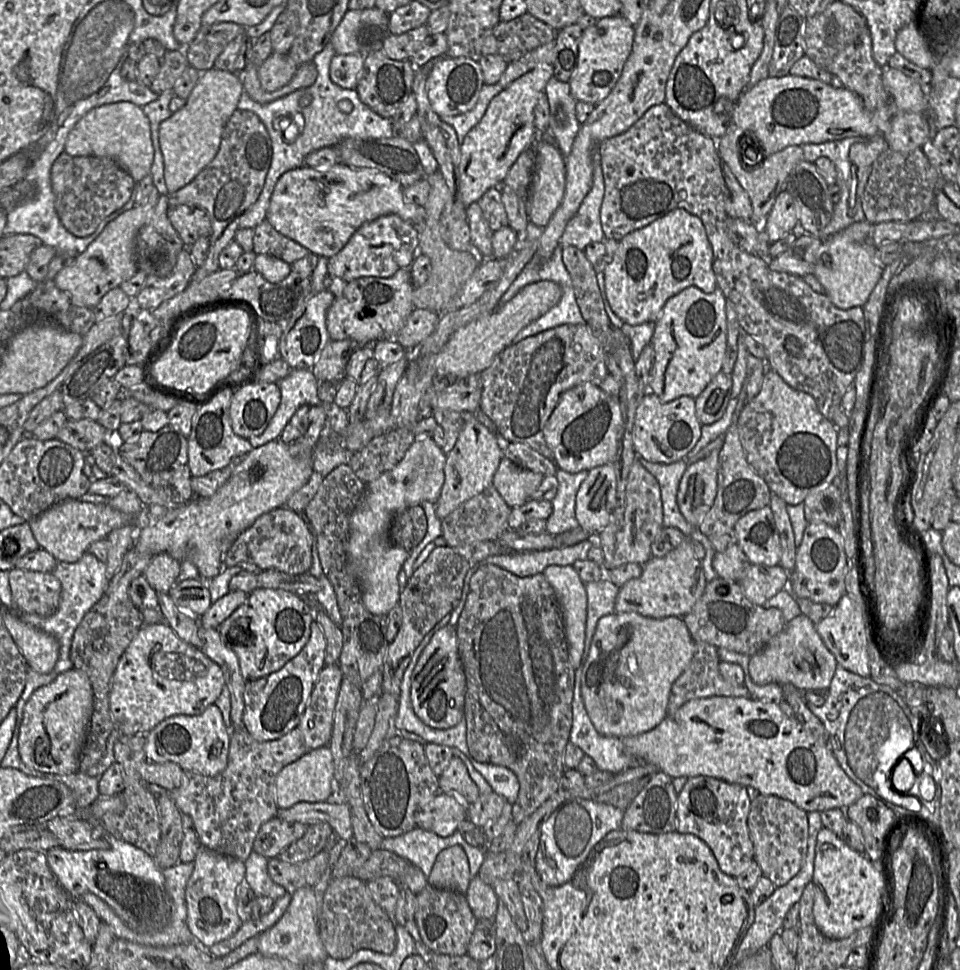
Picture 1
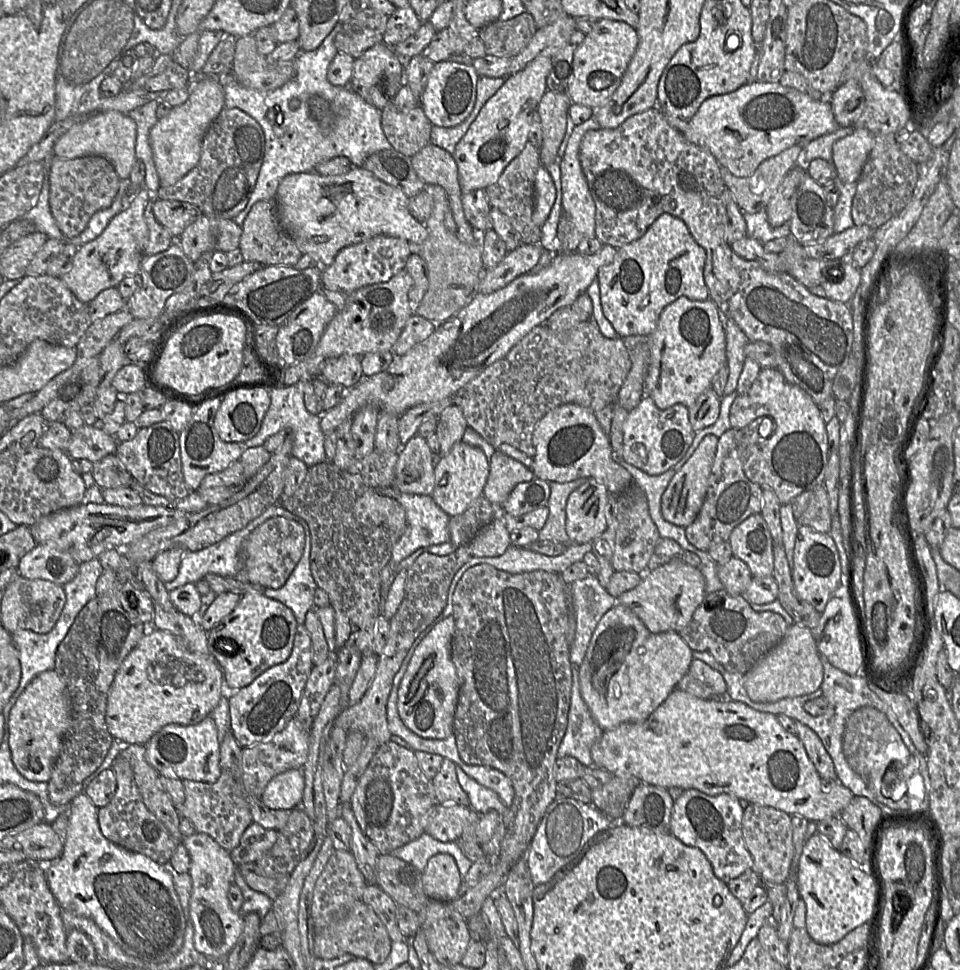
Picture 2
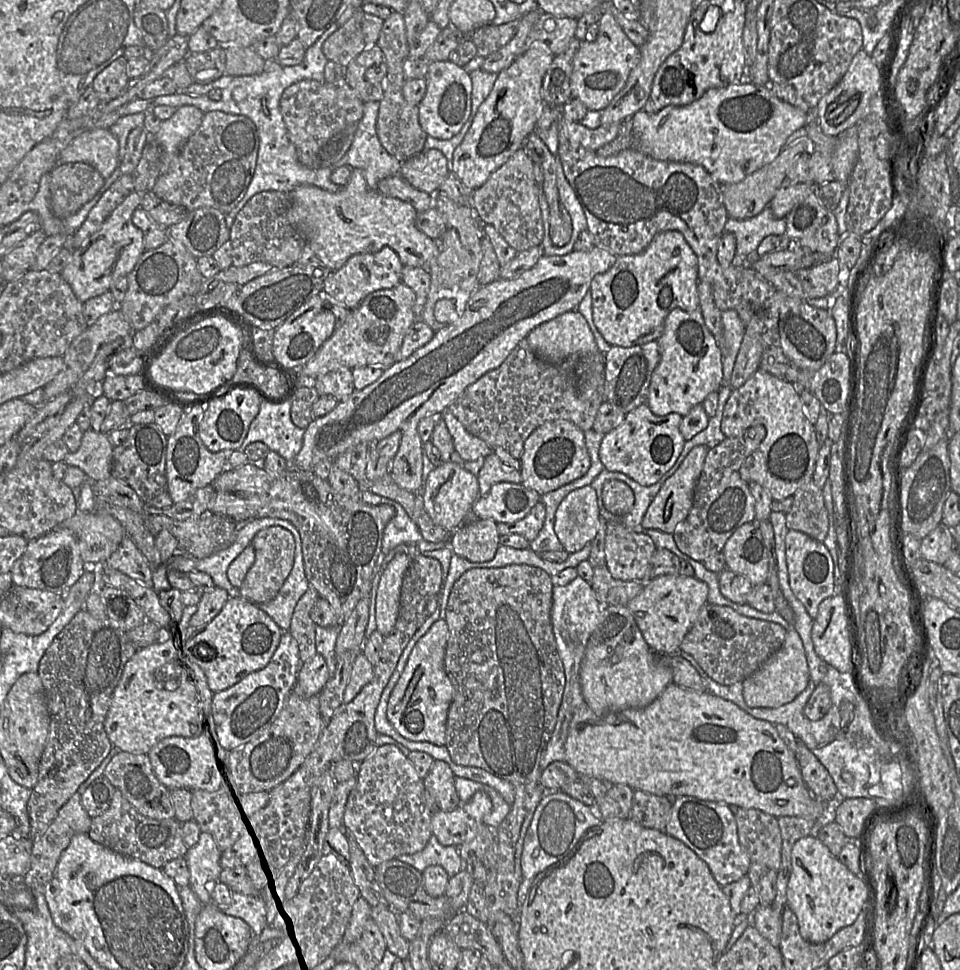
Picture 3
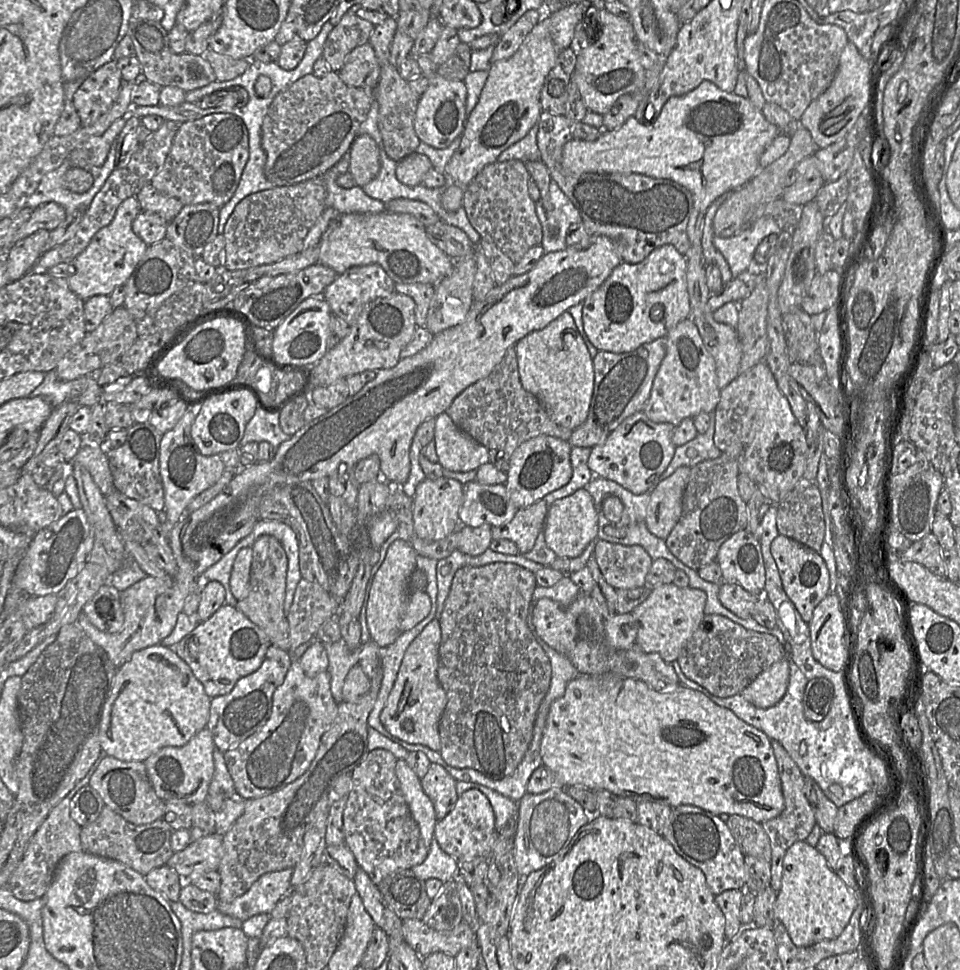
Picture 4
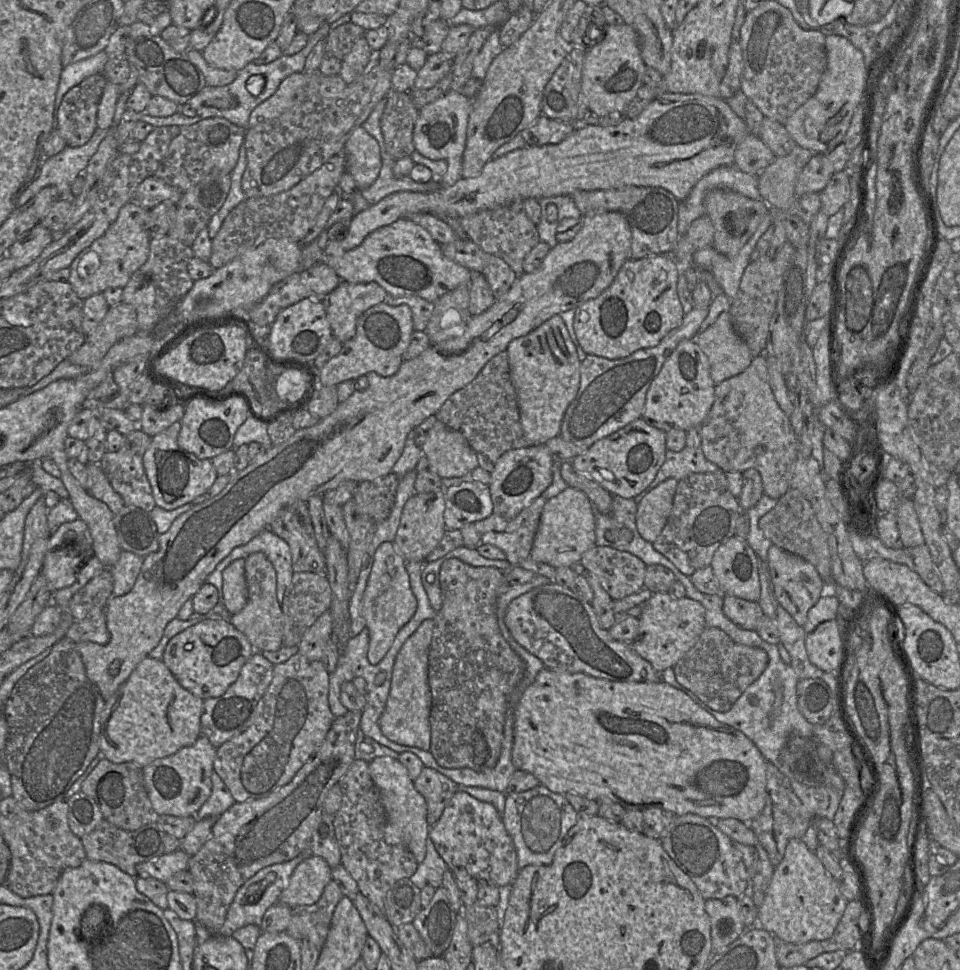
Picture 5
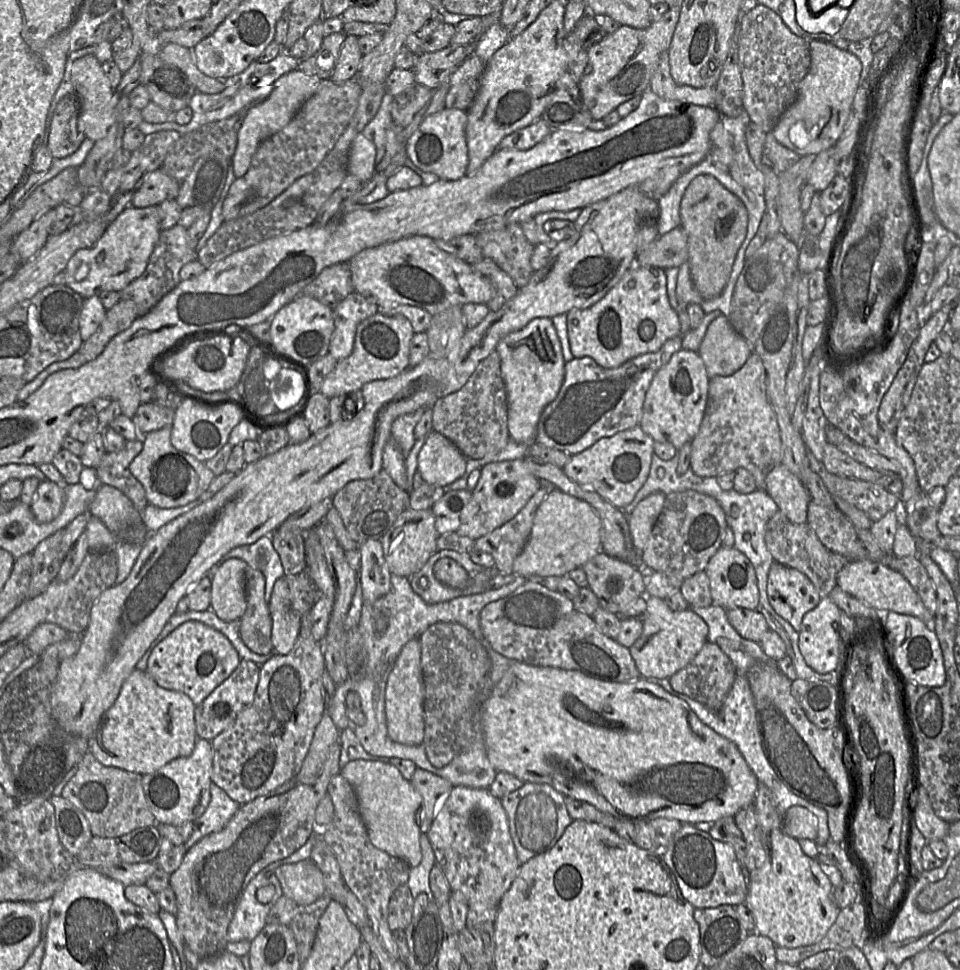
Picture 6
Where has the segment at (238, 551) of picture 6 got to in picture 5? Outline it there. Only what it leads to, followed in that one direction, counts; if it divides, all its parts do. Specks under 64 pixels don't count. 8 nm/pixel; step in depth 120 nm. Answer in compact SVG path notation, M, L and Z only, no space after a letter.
M269 528L260 532L248 543L234 548L208 575L206 583L216 586L219 592L221 592L223 570L234 560L240 558L246 559L255 552L264 553L272 563L276 572L277 598L279 602L281 602L287 587L291 582L294 571L292 569L289 545Z

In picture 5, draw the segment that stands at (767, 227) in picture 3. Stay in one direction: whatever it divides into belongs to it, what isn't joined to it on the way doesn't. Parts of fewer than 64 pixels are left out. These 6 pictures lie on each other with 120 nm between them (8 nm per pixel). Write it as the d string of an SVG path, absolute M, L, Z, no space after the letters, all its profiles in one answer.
M765 231L757 238L750 238L741 250L734 255L724 255L712 246L706 246L696 251L692 261L693 266L698 271L698 282L704 281L708 285L707 275L711 275L721 286L724 294L734 300L743 273L751 262L751 253L764 233Z

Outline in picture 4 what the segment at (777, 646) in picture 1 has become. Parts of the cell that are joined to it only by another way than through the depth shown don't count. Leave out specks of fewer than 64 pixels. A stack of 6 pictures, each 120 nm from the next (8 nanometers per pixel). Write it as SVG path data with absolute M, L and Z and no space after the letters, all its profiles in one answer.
M787 656L761 672L742 690L745 698L758 708L776 705L787 690L789 661Z

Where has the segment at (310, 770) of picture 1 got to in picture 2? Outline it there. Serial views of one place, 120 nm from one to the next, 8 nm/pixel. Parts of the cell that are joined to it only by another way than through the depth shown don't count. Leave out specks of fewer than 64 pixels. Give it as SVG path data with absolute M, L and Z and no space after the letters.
M290 769L271 779L260 799L270 809L292 810L300 807L304 787L302 769Z

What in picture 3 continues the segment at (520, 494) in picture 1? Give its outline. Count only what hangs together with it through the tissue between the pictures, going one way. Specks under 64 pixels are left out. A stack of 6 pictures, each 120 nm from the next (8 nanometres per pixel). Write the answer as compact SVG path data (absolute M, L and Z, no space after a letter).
M494 452L485 457L483 466L477 474L477 479L479 496L487 494L496 483L510 482L518 484L522 480L520 471L505 466Z

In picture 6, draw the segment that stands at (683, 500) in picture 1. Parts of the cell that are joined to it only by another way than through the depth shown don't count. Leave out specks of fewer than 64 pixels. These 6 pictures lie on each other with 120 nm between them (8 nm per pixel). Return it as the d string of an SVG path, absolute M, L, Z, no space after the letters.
M655 492L641 500L628 516L628 527L634 549L642 552L663 509L666 495Z

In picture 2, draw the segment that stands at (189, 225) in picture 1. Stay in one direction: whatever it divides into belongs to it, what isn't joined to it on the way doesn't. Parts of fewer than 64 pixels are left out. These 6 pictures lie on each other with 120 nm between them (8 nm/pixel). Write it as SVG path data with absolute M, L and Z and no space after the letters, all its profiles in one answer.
M154 199L153 213L157 221L178 239L184 229L199 218L202 213L193 204L177 200Z

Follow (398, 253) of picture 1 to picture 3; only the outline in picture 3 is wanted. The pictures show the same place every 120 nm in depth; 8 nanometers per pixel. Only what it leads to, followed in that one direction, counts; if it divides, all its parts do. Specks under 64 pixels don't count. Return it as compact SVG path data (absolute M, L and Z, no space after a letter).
M388 246L375 253L355 254L325 279L322 294L328 301L354 310L370 293L398 285L401 282L403 267L398 254Z

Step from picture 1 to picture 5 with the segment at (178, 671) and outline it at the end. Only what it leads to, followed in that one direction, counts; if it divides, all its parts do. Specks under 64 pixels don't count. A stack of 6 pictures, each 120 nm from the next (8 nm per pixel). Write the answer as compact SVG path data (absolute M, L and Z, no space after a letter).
M145 657L128 679L105 702L99 738L100 756L116 763L132 762L145 767L156 759L171 756L193 745L201 736L203 700L183 688L161 659Z

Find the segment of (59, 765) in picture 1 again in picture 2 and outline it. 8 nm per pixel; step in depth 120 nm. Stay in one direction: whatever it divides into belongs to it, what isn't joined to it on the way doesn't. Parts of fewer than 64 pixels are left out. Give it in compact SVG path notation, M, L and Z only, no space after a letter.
M54 670L34 677L17 698L7 719L8 744L15 768L27 780L49 781L62 748L63 735L70 724L70 712L66 683Z

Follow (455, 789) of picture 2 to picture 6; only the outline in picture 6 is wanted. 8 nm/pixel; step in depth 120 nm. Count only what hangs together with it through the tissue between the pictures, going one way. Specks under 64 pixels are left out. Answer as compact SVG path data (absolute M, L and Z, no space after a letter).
M420 768L414 771L410 782L423 799L418 813L418 822L421 833L426 834L437 809L454 786L450 781Z

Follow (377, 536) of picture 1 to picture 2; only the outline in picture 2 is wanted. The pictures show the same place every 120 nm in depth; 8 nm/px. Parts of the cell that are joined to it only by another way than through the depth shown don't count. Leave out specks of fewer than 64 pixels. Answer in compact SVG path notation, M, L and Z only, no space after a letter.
M416 434L398 453L393 488L414 495L430 495L434 489L433 452L425 438Z

